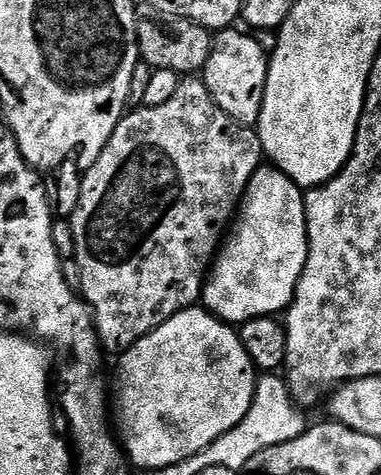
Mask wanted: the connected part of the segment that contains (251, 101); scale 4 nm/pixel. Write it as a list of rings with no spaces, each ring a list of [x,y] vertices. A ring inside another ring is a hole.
[[[224,29],[212,38],[209,61],[203,67],[201,81],[207,86],[207,94],[211,100],[233,123],[238,123],[244,129],[251,129],[258,124],[261,117],[269,51],[255,40],[258,38],[254,34],[246,30],[235,30]]]

